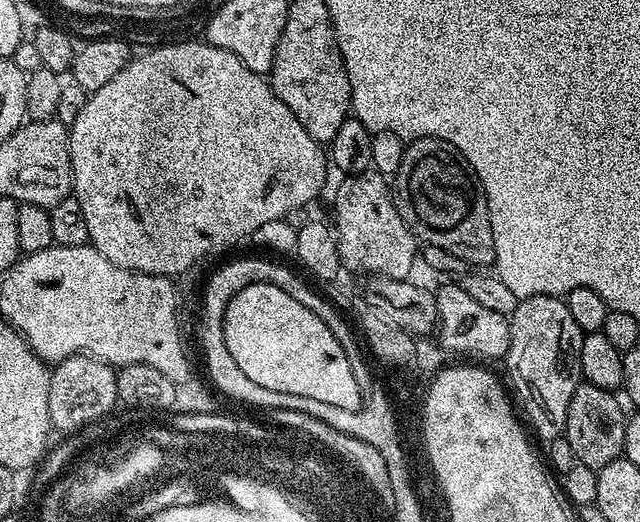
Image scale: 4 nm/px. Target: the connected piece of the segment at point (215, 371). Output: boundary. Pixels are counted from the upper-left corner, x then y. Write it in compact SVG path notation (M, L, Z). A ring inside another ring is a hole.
M245 256L242 260L229 260L222 268L215 269L205 284L205 297L201 300L201 325L197 328L197 340L201 343L201 356L205 359L204 375L208 379L217 380L221 389L230 392L230 395L247 396L248 400L257 401L257 404L285 405L285 407L301 408L301 411L313 412L322 420L329 421L335 430L350 435L351 438L361 439L373 446L386 462L391 484L405 484L405 465L402 464L401 450L397 447L397 437L394 436L392 420L389 417L389 409L393 404L388 400L370 397L362 403L360 408L342 410L340 406L330 406L328 402L315 402L315 398L285 396L279 390L267 390L267 386L259 386L255 382L251 382L247 378L247 374L243 374L243 370L239 370L239 366L235 366L235 358L231 358L231 350L227 350L225 341L225 315L231 298L235 298L235 294L239 294L239 290L252 284L270 284L279 286L279 290L287 290L287 294L291 294L291 298L295 298L295 302L303 302L303 306L307 306L307 310L311 310L311 314L315 314L321 320L329 320L327 330L337 328L337 332L345 332L345 328L350 324L345 316L337 320L337 317L342 313L339 312L333 316L333 312L329 312L329 308L325 308L325 304L321 304L325 296L320 291L316 292L311 285L304 284L287 265L276 264L273 261L276 259L261 256Z

